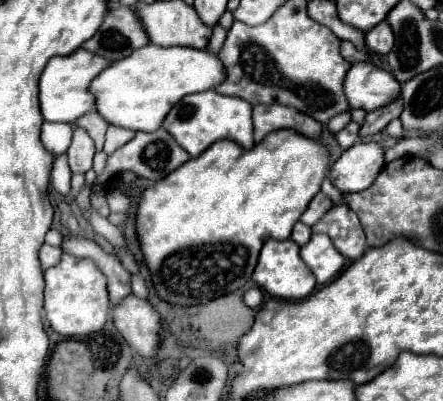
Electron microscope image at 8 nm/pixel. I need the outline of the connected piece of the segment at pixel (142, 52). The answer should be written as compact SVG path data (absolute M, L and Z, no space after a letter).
M145 45L131 55L111 63L89 85L95 97L95 111L107 123L131 131L155 131L161 127L167 111L187 93L201 93L223 81L223 65L207 51L193 47L157 47Z

